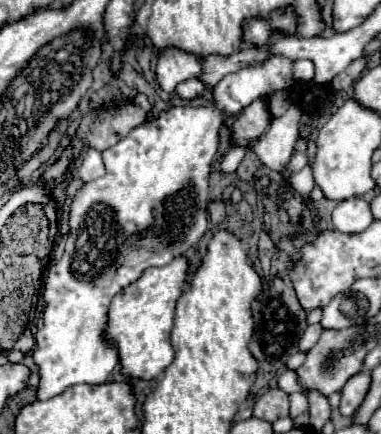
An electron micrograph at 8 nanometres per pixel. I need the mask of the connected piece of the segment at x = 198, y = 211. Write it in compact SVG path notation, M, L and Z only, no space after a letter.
M270 57L262 67L242 69L226 75L214 87L214 103L210 107L170 107L154 121L132 129L122 141L102 153L106 175L86 183L72 201L70 233L64 257L54 263L44 277L44 327L36 333L34 361L40 367L38 399L50 399L76 383L104 383L118 363L118 347L106 341L108 307L122 287L134 283L144 269L152 265L168 265L174 257L184 255L206 231L208 175L212 159L218 151L218 131L226 115L236 115L262 95L288 89L294 85L292 61L286 57Z

